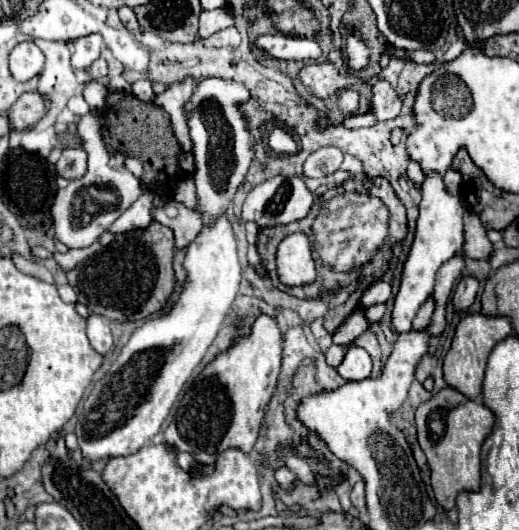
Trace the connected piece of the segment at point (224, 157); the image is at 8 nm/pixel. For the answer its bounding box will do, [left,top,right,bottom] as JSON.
[184,77,256,225]

